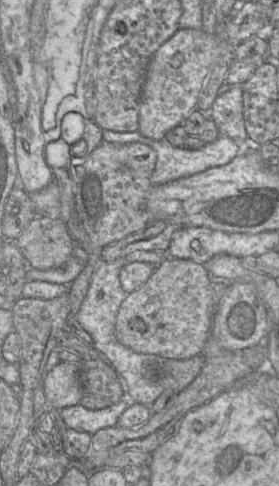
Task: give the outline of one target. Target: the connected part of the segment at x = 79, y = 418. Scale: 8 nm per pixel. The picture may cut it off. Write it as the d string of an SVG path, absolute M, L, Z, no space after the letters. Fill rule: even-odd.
M127 397L102 410L90 410L77 404L60 410L67 428L94 435L101 429L117 426L120 415L132 404Z

